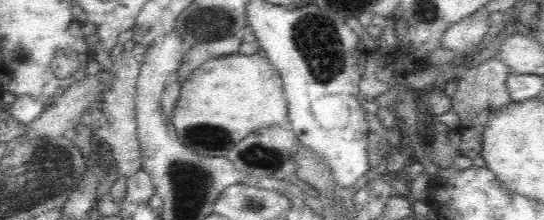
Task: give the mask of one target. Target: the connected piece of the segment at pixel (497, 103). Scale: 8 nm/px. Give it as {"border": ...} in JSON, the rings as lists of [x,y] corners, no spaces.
{"border":[[[495,57],[486,61],[479,60],[479,62],[469,59],[468,69],[465,75],[460,80],[457,80],[459,85],[452,98],[452,110],[457,112],[460,120],[455,129],[455,132],[460,134],[461,139],[458,148],[459,152],[473,161],[480,157],[482,150],[481,139],[488,120],[502,108],[507,108],[513,103],[513,100],[506,88],[510,71],[501,60]]]}

